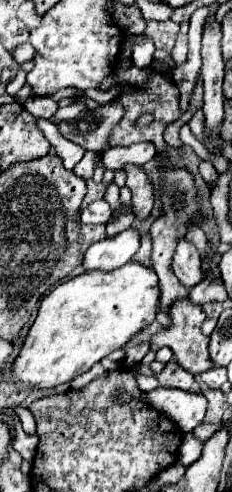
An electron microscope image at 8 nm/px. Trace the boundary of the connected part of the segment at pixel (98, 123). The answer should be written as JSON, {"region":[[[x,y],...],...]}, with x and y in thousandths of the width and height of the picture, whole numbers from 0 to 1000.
{"region":[[[461,209],[427,222],[392,226],[366,222],[341,230],[297,262],[289,246],[228,246],[254,262],[254,270],[297,283],[323,295],[349,295],[366,307],[435,307],[453,291],[470,291],[470,270],[496,258],[496,250],[530,238],[530,217],[513,209]]]}

